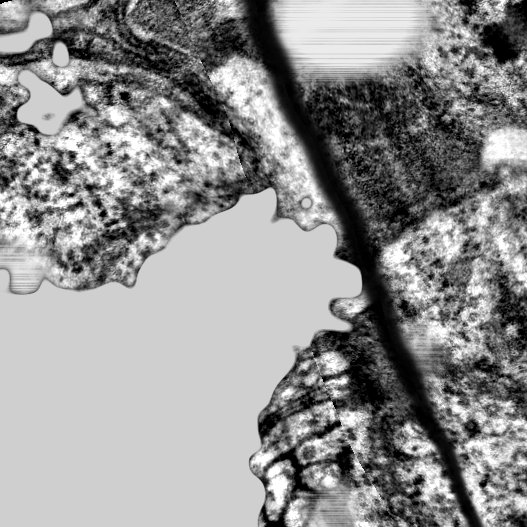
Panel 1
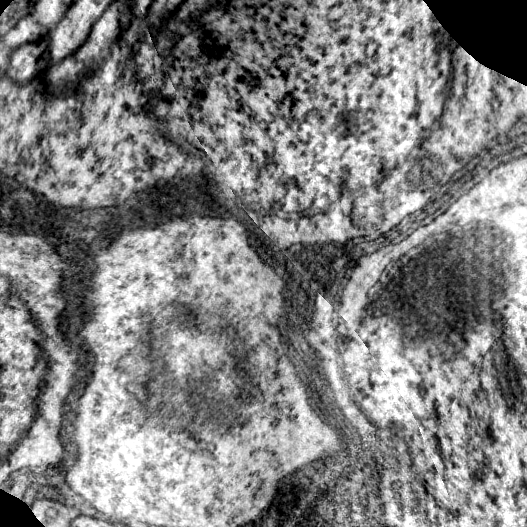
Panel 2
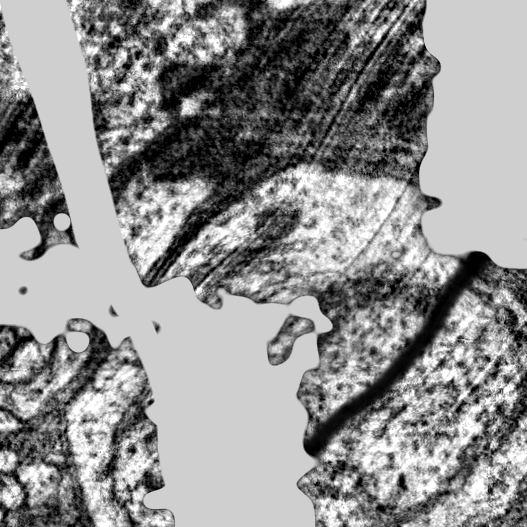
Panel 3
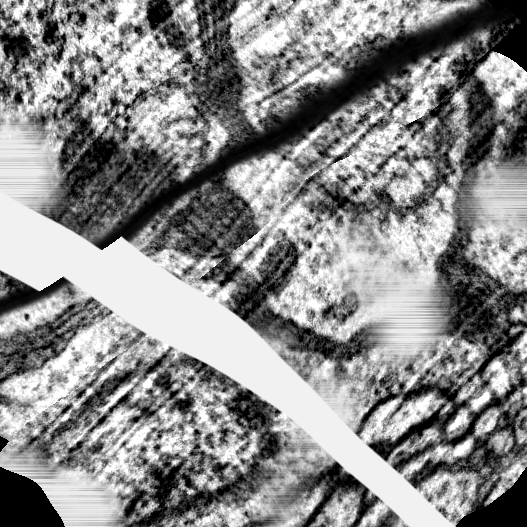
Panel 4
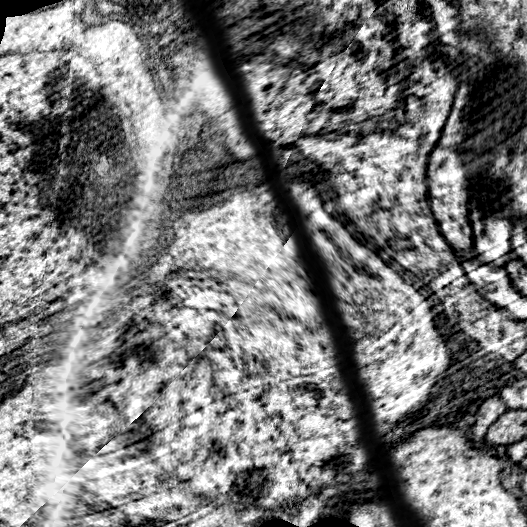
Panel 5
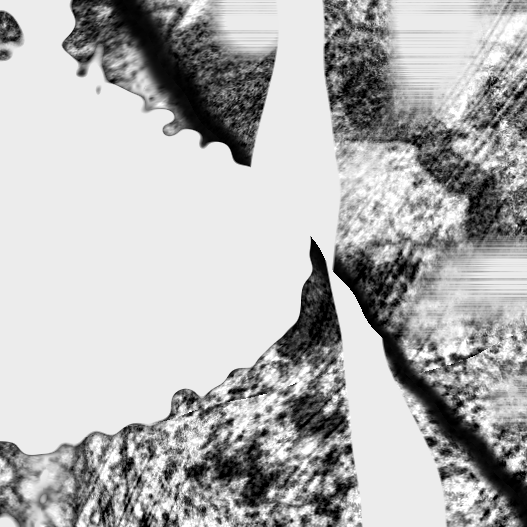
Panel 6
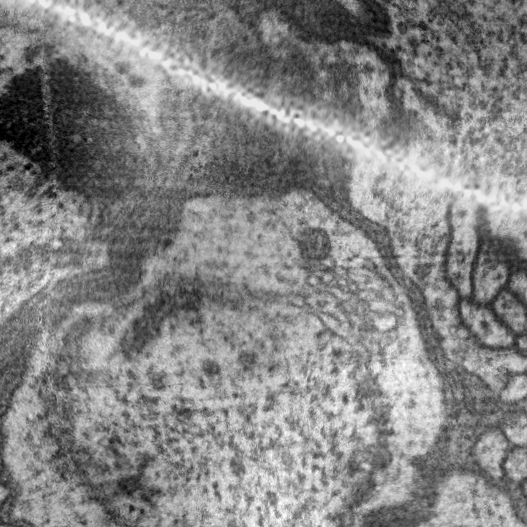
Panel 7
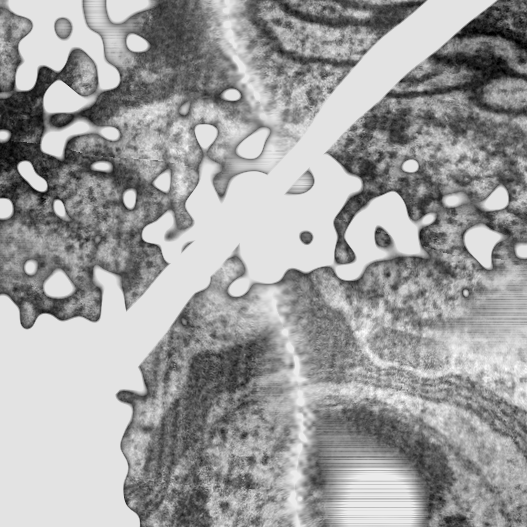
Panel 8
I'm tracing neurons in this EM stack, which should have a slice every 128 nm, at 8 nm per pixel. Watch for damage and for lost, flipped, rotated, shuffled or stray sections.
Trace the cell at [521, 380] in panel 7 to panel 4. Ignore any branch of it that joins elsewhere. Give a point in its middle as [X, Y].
[495, 372]

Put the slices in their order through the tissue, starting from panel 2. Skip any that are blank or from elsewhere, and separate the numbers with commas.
2, 8, 4, 5, 7, 3, 1, 6

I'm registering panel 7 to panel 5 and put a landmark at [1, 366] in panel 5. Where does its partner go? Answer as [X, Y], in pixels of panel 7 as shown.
[17, 343]

